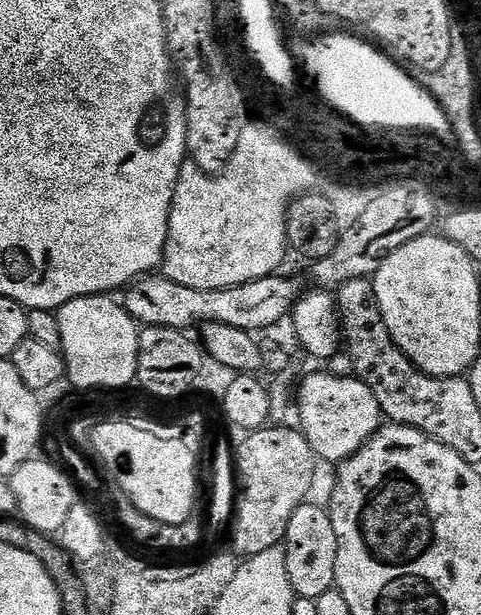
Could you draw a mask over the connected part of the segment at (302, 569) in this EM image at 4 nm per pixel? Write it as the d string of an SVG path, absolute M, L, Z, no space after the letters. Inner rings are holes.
M313 501L301 503L292 513L292 521L288 521L284 550L288 561L288 577L295 596L299 599L319 599L324 593L335 590L336 584L336 553L338 542L336 541L336 529L332 529L332 517L325 506L317 507Z

